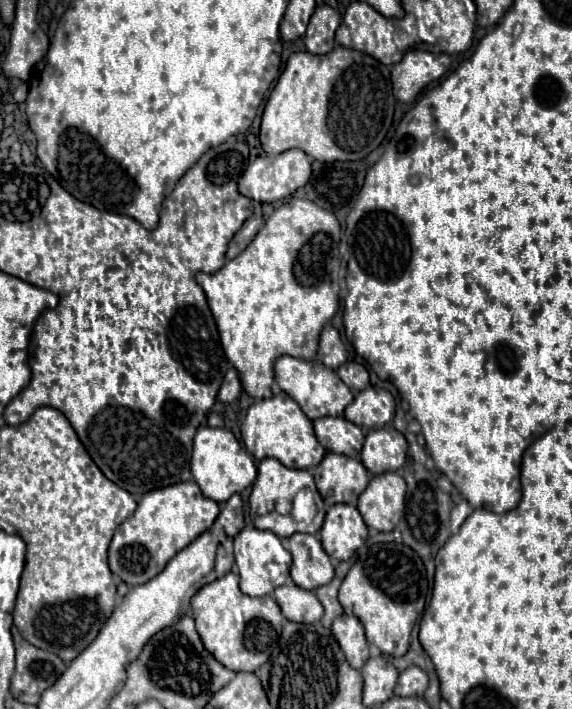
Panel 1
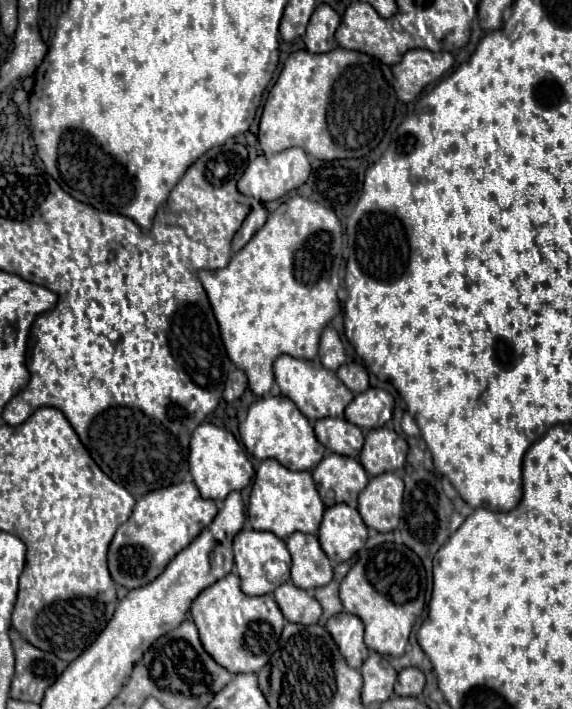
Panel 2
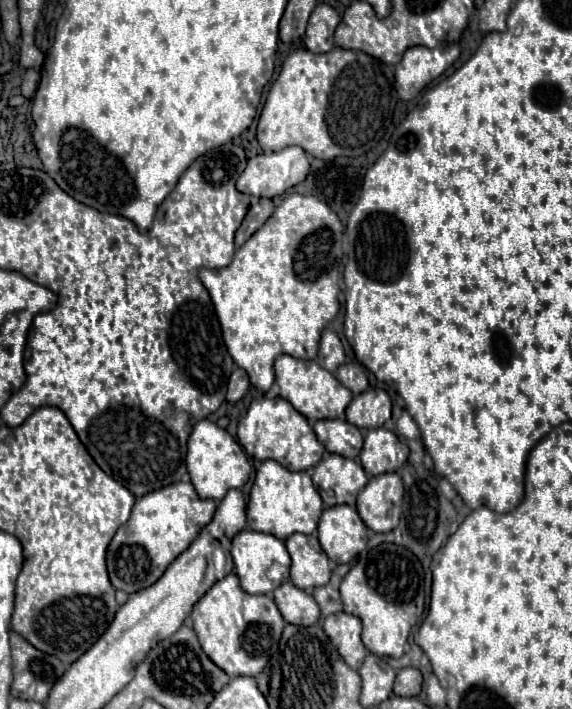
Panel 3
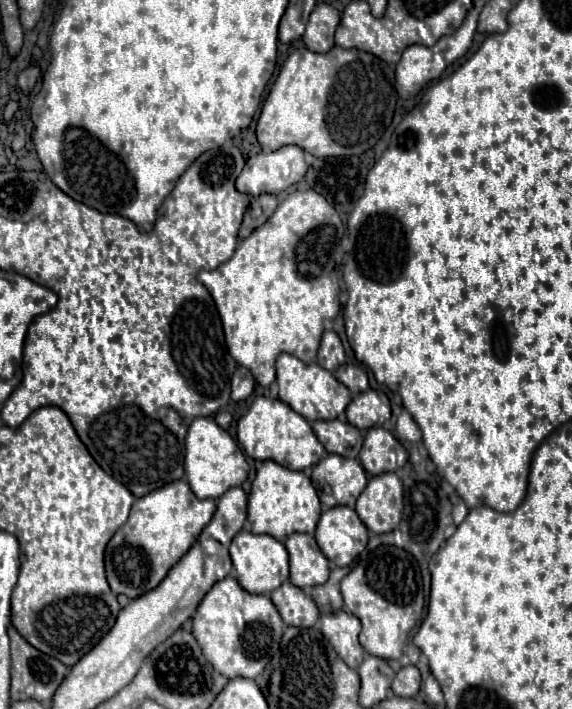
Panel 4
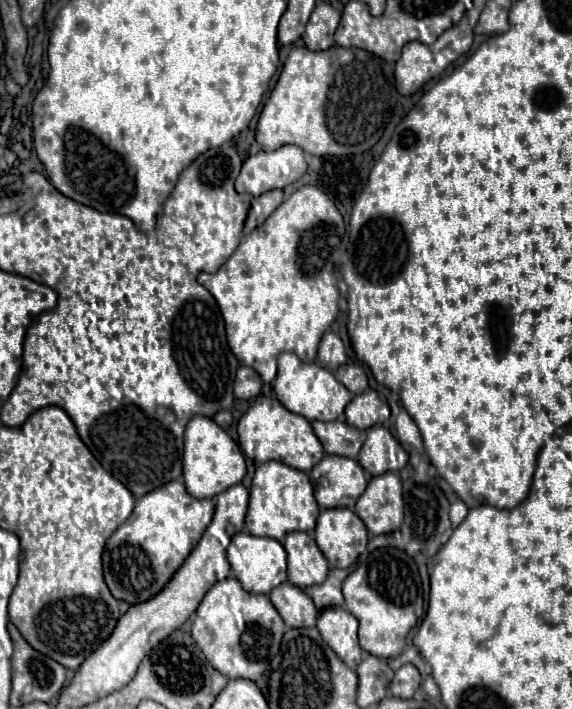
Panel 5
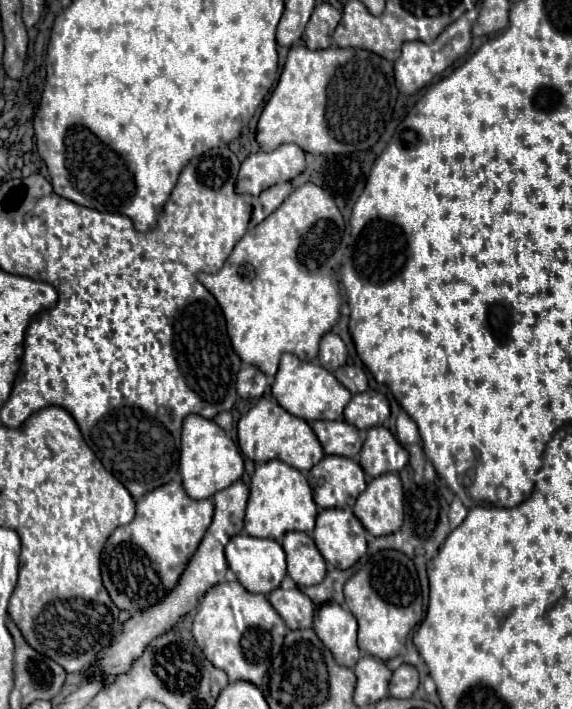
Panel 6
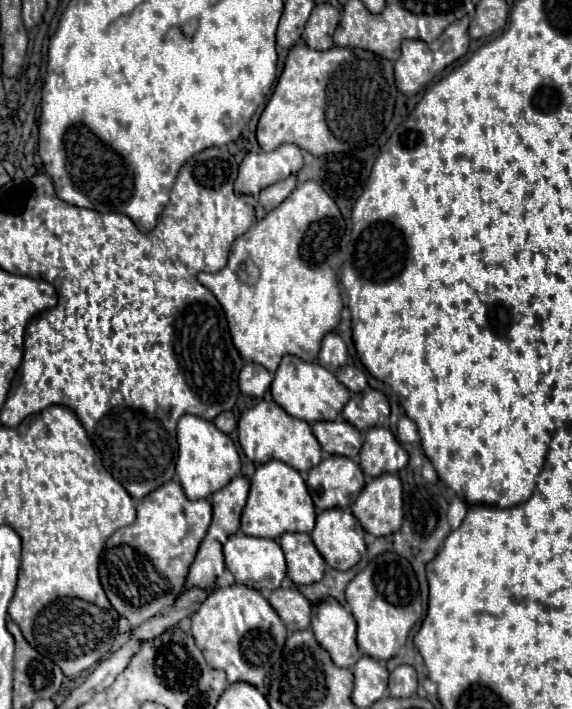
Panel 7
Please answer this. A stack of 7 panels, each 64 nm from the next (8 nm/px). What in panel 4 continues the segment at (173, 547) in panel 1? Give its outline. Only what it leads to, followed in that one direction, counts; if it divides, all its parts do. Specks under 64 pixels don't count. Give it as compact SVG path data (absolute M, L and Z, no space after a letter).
M176 480L172 484L166 484L164 488L158 488L142 498L138 498L130 510L128 522L112 536L112 540L106 546L106 576L108 584L114 594L126 594L128 598L142 596L144 592L156 588L166 572L188 552L188 548L198 540L202 528L210 522L212 514L216 510L214 500L200 500L196 494L190 490L190 486L184 480Z

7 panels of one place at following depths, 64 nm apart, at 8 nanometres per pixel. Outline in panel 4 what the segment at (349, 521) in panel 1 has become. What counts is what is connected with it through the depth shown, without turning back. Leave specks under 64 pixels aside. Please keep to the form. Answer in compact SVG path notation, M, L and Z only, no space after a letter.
M336 506L322 512L316 542L336 566L348 566L368 544L368 528L348 506Z

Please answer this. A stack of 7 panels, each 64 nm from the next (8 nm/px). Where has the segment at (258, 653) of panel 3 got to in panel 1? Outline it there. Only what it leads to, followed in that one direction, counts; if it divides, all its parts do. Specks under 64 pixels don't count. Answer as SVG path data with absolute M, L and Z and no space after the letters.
M228 572L226 576L202 586L192 596L192 612L196 620L196 630L204 640L204 646L220 664L234 672L254 672L270 658L272 648L278 642L286 618L272 596L250 598L238 588L238 574Z

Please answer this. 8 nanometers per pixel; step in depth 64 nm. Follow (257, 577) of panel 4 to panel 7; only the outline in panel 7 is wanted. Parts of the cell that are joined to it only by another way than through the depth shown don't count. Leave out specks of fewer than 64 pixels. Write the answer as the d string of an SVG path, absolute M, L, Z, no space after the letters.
M234 534L224 544L224 558L226 568L234 574L238 584L244 584L254 590L276 590L286 576L286 560L280 544L268 538L254 538L246 534Z

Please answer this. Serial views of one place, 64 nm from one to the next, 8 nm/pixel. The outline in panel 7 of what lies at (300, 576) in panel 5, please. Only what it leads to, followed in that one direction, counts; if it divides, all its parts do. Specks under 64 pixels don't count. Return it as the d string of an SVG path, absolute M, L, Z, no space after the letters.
M284 534L280 546L286 554L288 576L294 584L314 584L322 580L326 562L312 544L310 534Z

